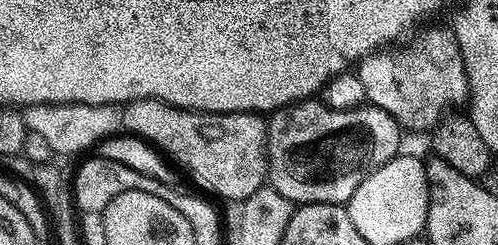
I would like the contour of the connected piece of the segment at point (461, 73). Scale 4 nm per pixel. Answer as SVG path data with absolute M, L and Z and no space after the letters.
M449 27L429 29L414 43L413 49L400 49L378 51L364 57L356 66L355 72L363 83L366 102L387 111L402 130L433 131L448 114L445 113L448 109L464 106L469 100L469 80L457 37Z

